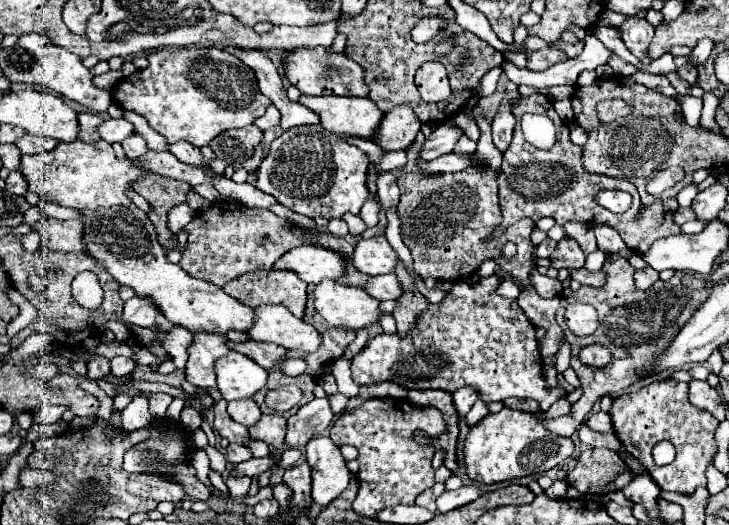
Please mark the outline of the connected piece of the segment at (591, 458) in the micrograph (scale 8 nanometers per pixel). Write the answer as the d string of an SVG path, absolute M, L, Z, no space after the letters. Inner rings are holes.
M587 448L579 454L577 466L567 474L567 482L581 494L609 494L627 486L633 476L617 452Z

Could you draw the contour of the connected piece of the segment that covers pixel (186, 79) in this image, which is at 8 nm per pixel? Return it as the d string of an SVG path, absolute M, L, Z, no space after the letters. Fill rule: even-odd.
M215 46L163 48L147 56L149 66L121 78L113 98L123 110L137 112L149 126L165 136L167 144L185 140L193 146L207 146L217 134L229 128L243 128L263 116L269 100L257 88L255 74L233 54Z

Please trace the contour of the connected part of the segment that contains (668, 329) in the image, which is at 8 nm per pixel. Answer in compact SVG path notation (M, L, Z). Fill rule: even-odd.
M617 258L615 262L607 262L603 266L603 270L607 272L605 286L601 286L601 288L581 286L577 292L573 292L571 288L563 288L563 292L561 292L561 298L569 304L595 306L595 310L599 314L599 328L591 336L581 338L581 336L575 336L573 332L569 332L565 324L561 326L565 338L571 344L571 364L569 366L579 376L583 394L577 400L577 404L571 406L569 416L543 418L543 426L559 436L571 436L575 432L575 428L579 428L583 424L583 420L587 418L595 400L599 400L603 396L621 394L629 384L633 384L639 376L639 374L635 374L635 372L639 372L637 368L641 368L643 364L649 364L653 358L657 358L671 344L671 338L679 332L679 328L683 328L685 320L689 320L693 316L693 312L703 304L703 300L695 300L695 290L685 288L681 284L681 272L675 272L675 276L669 282L657 280L649 290L637 290L633 286L635 270L627 260ZM593 342L609 346L613 350L613 360L605 368L591 368L591 366L585 366L579 362L579 350Z

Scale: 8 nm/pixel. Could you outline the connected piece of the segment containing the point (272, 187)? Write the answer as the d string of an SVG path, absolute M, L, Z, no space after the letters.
M295 126L285 130L277 140L271 144L271 152L263 158L261 166L255 172L255 186L271 196L277 198L279 204L287 206L289 210L317 218L323 216L327 220L341 218L345 212L359 214L361 206L367 202L369 190L367 190L367 168L369 168L369 156L361 152L359 148L347 144L341 136L335 136L327 132L323 126Z

